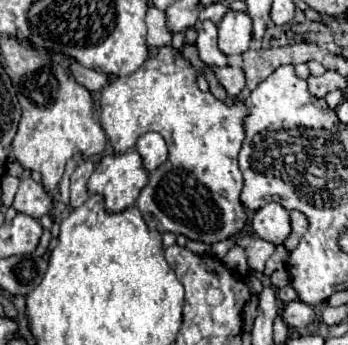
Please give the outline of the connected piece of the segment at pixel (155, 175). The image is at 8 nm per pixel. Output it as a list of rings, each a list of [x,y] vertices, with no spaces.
[[[170,45],[162,47],[158,55],[150,57],[136,73],[118,77],[102,89],[100,125],[106,131],[106,137],[116,153],[124,153],[134,147],[137,139],[148,131],[156,131],[166,139],[170,149],[168,161],[160,169],[150,173],[150,181],[142,189],[136,205],[146,217],[148,225],[158,229],[160,233],[170,231],[212,245],[236,235],[248,219],[246,209],[240,201],[242,173],[236,161],[244,139],[242,117],[248,111],[244,111],[242,103],[234,103],[232,107],[228,107],[212,93],[202,93],[196,85],[196,75],[198,73],[178,51],[174,51]]]

